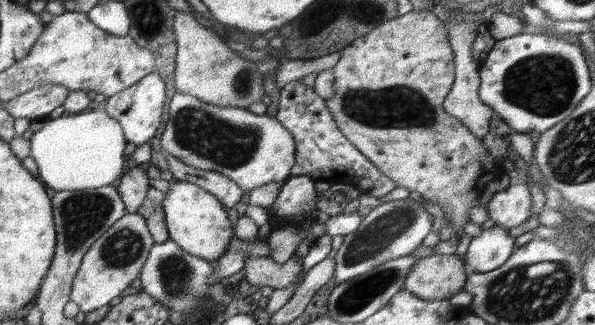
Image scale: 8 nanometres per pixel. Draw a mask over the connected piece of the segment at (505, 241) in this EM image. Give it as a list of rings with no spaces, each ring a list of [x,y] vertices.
[[[483,229],[479,236],[471,239],[463,261],[464,268],[468,274],[495,270],[505,264],[516,248],[515,238],[509,235],[507,229]]]

